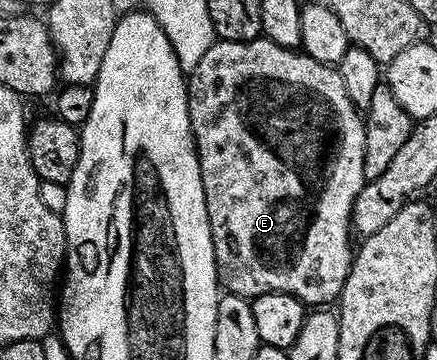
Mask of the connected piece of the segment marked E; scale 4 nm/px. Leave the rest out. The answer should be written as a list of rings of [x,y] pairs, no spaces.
[[[264,35],[256,37],[253,41],[226,41],[224,39],[217,39],[214,40],[213,46],[207,51],[207,55],[203,55],[203,59],[199,59],[197,66],[191,70],[191,76],[187,81],[187,88],[189,91],[189,122],[193,128],[193,144],[197,146],[197,158],[199,159],[201,178],[203,179],[203,195],[207,203],[207,219],[211,223],[211,235],[213,236],[213,250],[215,251],[218,282],[220,282],[228,292],[250,299],[263,295],[264,293],[286,293],[287,295],[295,295],[309,307],[325,307],[328,306],[325,305],[328,301],[336,302],[338,298],[340,298],[343,287],[345,286],[349,268],[353,266],[355,249],[354,246],[349,246],[351,222],[353,219],[353,204],[359,195],[359,191],[366,183],[365,176],[363,175],[365,125],[362,114],[355,107],[355,103],[351,103],[351,95],[347,95],[347,87],[343,85],[340,68],[319,63],[319,59],[313,59],[311,55],[305,53],[300,48],[288,49],[279,43],[269,40],[269,38]]]

